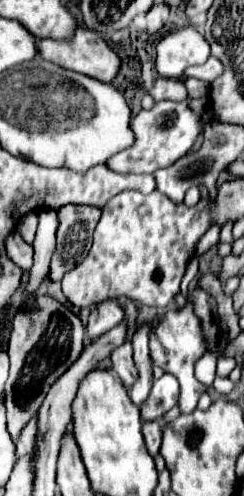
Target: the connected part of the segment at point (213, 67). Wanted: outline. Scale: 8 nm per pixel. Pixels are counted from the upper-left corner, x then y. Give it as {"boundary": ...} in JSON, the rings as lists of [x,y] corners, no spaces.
{"boundary":[[[211,56],[205,64],[199,64],[199,66],[189,66],[189,70],[185,70],[185,76],[191,76],[191,78],[199,78],[199,80],[205,80],[205,82],[213,82],[215,78],[219,78],[223,74],[223,64],[219,58]]]}

